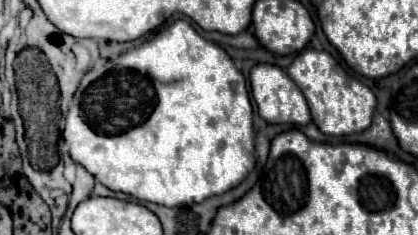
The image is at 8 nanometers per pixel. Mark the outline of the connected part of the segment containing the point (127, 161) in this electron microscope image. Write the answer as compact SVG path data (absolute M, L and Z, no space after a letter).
M178 19L154 39L128 53L90 69L70 103L62 139L70 147L70 159L110 191L164 207L202 203L212 195L226 193L240 185L256 163L252 103L244 75L234 67L234 61L222 47L206 41L184 19Z

